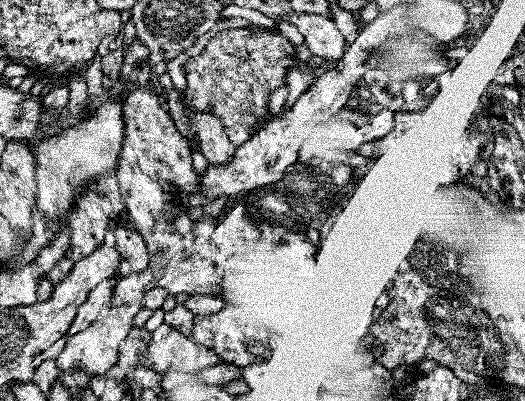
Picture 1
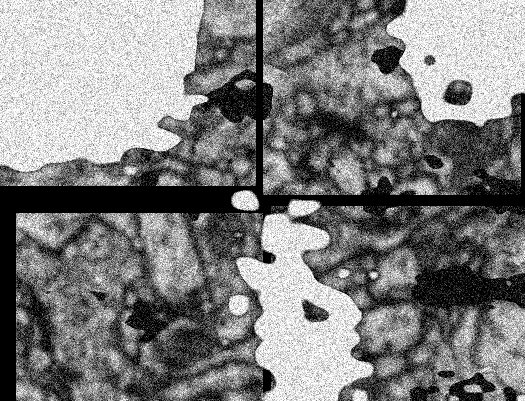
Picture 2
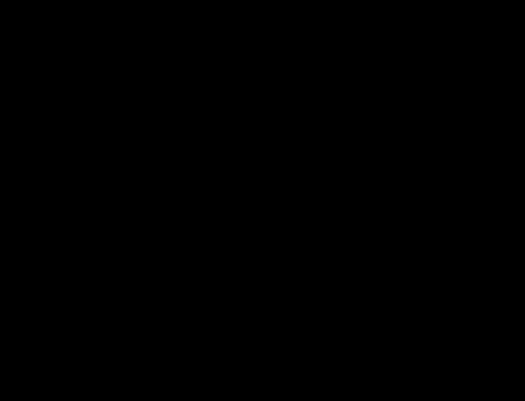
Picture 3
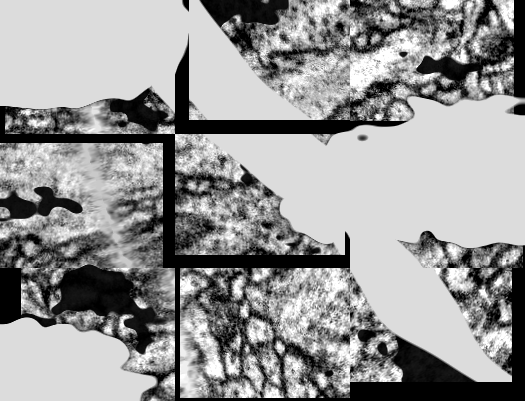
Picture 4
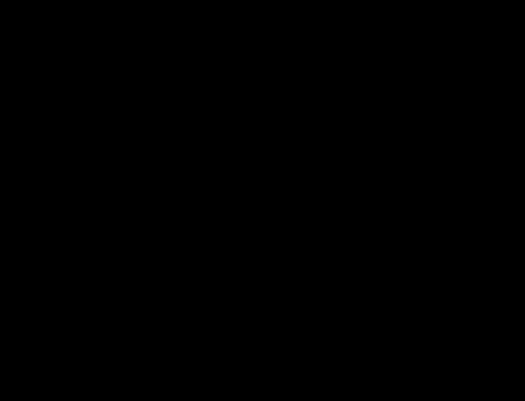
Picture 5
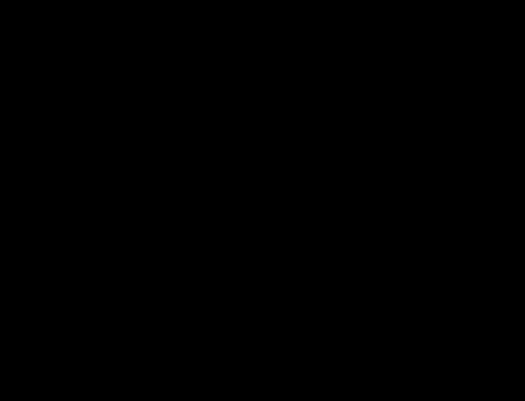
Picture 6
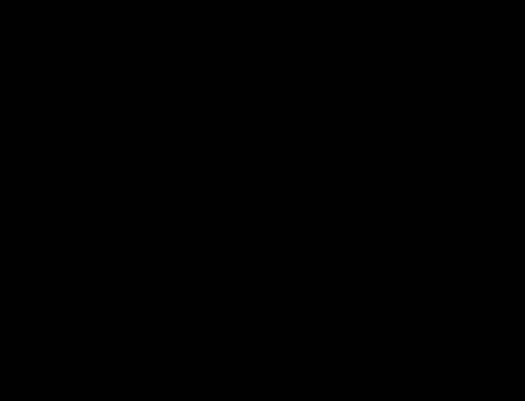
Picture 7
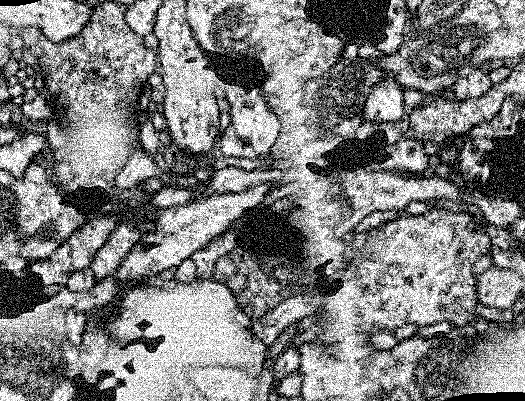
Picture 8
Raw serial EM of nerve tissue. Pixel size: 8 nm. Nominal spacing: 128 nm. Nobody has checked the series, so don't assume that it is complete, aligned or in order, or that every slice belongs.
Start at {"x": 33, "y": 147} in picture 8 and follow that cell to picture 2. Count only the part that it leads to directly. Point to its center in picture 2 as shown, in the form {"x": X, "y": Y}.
{"x": 40, "y": 358}

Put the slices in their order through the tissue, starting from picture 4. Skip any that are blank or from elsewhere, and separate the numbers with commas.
4, 2, 8, 1

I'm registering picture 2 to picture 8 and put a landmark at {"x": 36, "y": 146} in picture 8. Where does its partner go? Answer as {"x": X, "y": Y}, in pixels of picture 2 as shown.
{"x": 56, "y": 367}

